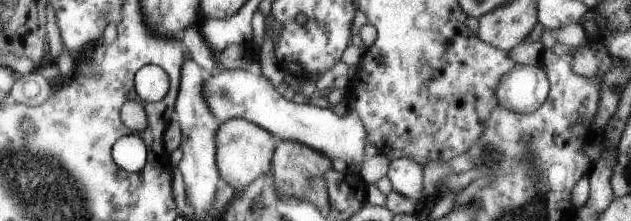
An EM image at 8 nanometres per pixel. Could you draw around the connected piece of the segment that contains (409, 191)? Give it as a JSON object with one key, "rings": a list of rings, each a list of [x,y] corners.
{"rings":[[[396,158],[389,165],[387,173],[396,193],[408,197],[414,203],[420,201],[422,196],[423,167],[408,158]]]}

